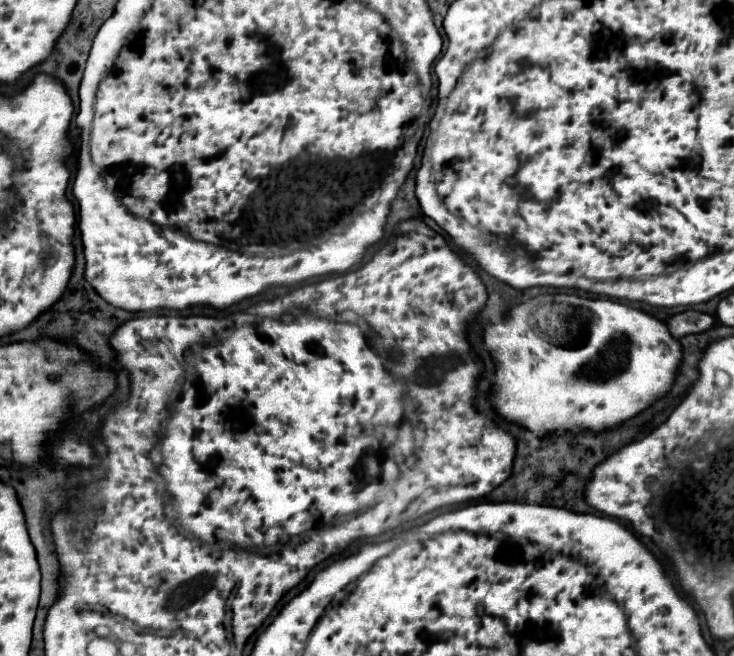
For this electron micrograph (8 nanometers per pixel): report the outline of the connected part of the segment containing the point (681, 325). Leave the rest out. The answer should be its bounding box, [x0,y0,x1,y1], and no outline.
[668,310,718,338]

